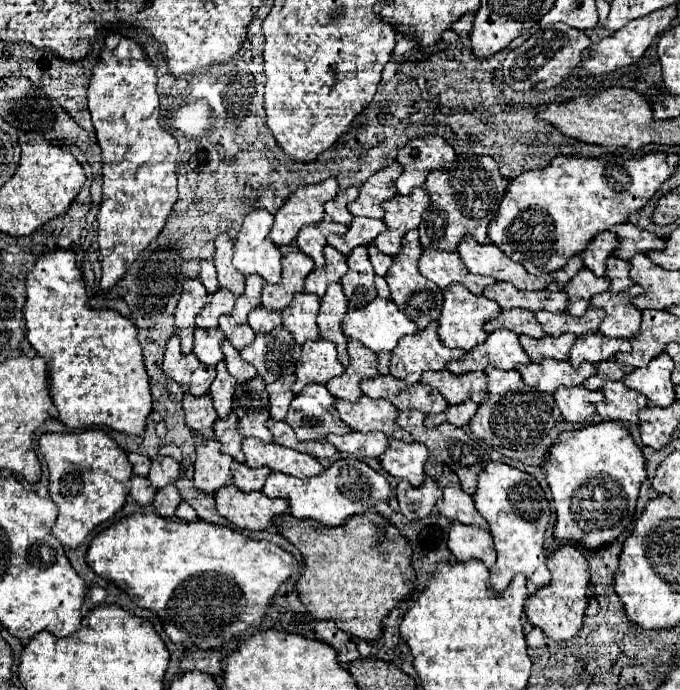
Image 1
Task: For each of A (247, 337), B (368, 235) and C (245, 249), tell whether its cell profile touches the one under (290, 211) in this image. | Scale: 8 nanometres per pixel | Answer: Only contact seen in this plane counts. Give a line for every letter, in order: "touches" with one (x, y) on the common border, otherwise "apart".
A: apart
B: apart
C: touches (270, 232)

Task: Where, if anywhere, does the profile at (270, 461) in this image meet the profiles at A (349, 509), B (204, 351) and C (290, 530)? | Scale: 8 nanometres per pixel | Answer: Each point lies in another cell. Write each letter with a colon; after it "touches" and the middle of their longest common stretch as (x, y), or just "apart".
A: touches (298, 477)
B: apart
C: apart

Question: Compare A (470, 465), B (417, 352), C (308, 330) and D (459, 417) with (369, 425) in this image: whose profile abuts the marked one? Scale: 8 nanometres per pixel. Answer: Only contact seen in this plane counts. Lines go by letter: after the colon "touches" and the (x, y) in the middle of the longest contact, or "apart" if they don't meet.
A: touches (404, 428)
B: apart
C: apart
D: apart

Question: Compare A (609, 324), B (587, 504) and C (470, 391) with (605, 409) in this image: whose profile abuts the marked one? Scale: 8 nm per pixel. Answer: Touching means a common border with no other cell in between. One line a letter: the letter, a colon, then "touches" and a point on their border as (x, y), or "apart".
A: apart
B: touches (616, 421)
C: apart

